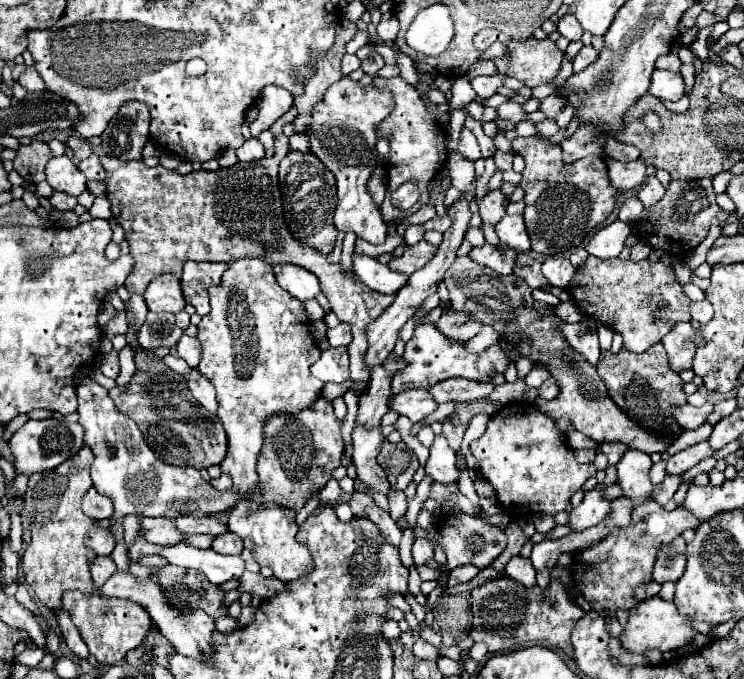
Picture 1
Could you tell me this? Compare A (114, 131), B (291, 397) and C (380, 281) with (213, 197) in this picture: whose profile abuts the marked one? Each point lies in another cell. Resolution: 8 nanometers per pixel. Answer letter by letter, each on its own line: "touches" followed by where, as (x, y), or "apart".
A: touches (119, 158)
B: touches (252, 257)
C: touches (373, 289)

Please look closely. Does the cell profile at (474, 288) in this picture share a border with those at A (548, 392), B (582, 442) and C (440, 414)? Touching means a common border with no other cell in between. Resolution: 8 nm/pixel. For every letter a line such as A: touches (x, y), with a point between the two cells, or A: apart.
A: touches (558, 390)
B: touches (587, 436)
C: apart

